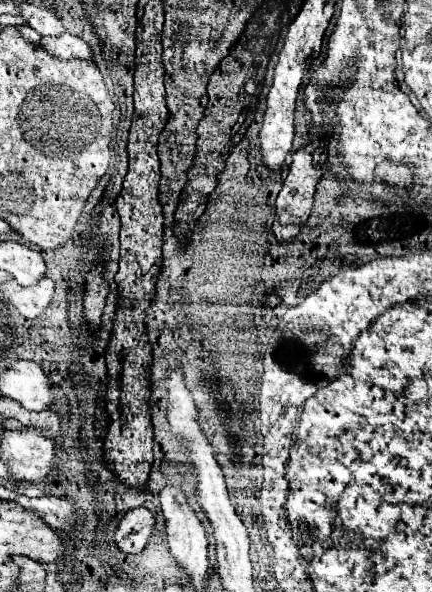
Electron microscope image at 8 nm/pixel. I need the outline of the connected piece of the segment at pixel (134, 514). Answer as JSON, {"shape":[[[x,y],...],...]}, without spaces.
{"shape":[[[135,507],[125,513],[115,533],[115,543],[125,553],[139,553],[155,529],[155,515],[147,507]]]}

